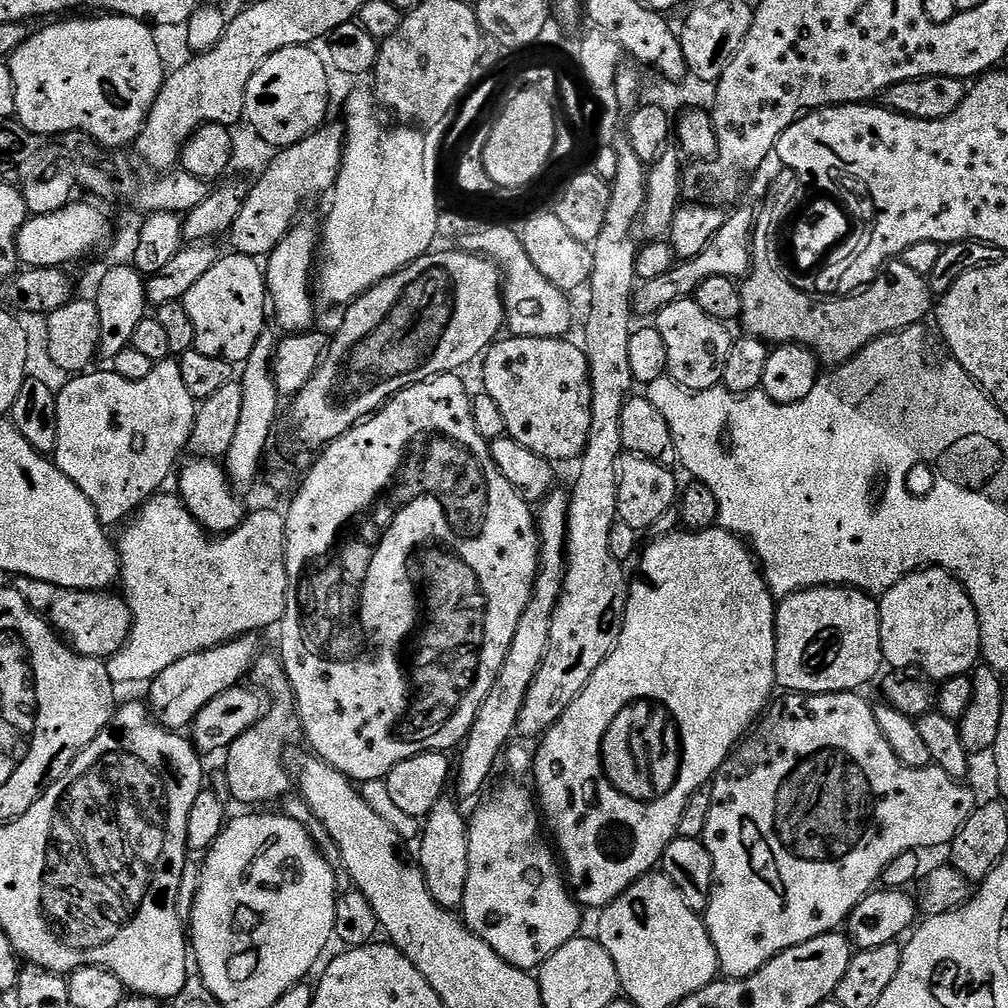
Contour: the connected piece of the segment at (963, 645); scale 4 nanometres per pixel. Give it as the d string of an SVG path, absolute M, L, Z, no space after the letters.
M925 566L910 573L908 576L902 576L887 592L879 597L878 603L880 606L880 641L882 642L882 650L884 651L884 659L889 665L892 663L896 667L893 669L912 670L908 668L921 668L925 672L921 672L925 677L931 678L936 682L943 682L955 676L969 675L977 667L978 661L982 656L980 651L980 619L974 610L972 600L968 597L968 591L948 572L943 572L941 568L935 566Z

